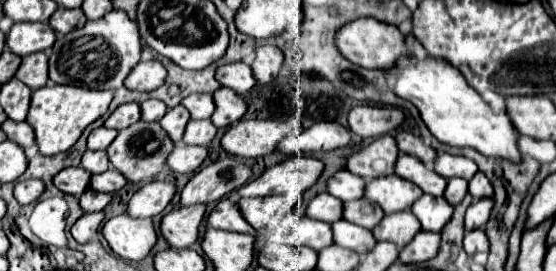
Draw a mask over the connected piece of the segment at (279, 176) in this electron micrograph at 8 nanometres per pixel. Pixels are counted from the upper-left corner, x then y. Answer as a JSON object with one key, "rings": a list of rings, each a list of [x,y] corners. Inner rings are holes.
{"rings":[[[293,156],[271,168],[267,168],[259,178],[247,182],[237,190],[239,196],[271,196],[283,194],[289,186],[303,192],[315,184],[323,172],[323,162],[313,156]]]}

